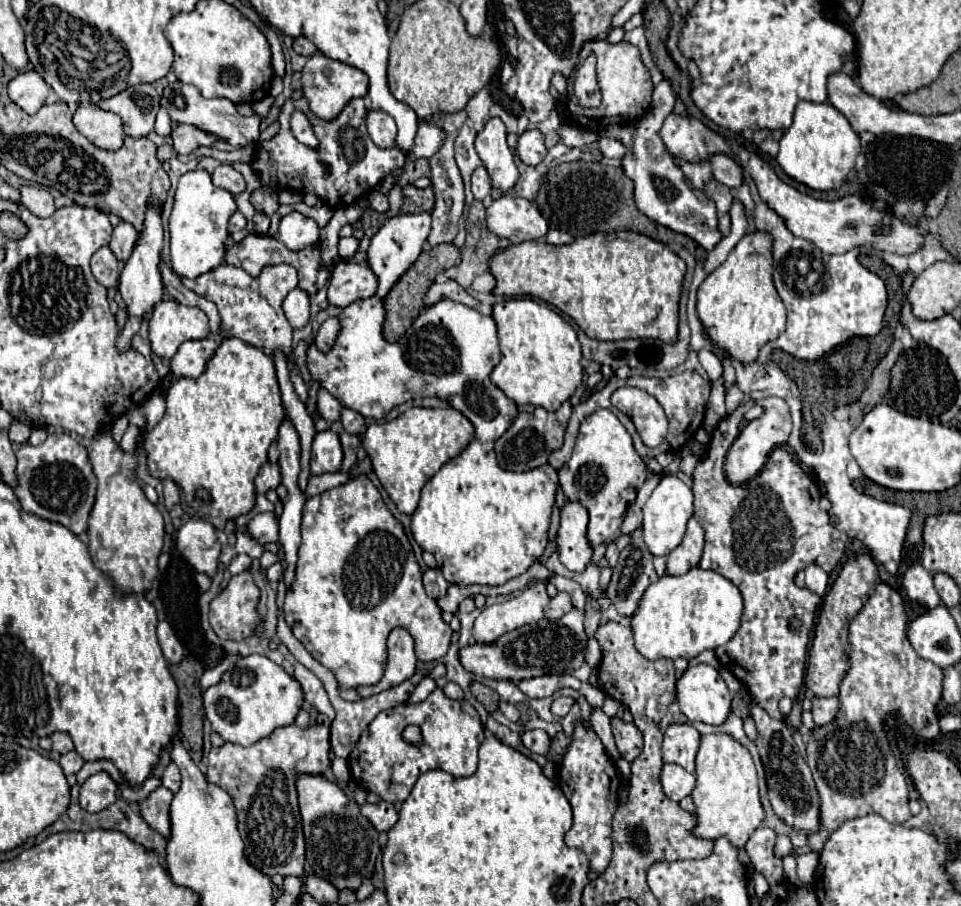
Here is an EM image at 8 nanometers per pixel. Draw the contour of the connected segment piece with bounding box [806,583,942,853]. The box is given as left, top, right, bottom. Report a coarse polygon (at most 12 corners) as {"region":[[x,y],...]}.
{"region":[[876,585],[848,625],[832,723],[808,739],[824,827],[908,821],[892,723],[940,734],[942,669]]}

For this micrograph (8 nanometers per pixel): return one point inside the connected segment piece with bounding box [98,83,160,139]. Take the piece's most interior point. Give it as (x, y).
(137, 106)

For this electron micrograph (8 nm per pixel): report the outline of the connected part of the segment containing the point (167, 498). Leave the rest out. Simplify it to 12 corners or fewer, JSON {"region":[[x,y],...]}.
{"region":[[164,479],[164,507],[172,507],[180,501],[180,491],[172,479]]}

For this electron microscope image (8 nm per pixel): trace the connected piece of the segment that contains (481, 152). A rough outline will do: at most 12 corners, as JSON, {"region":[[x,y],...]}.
{"region":[[500,117],[476,135],[478,157],[494,189],[508,193],[518,179]]}

